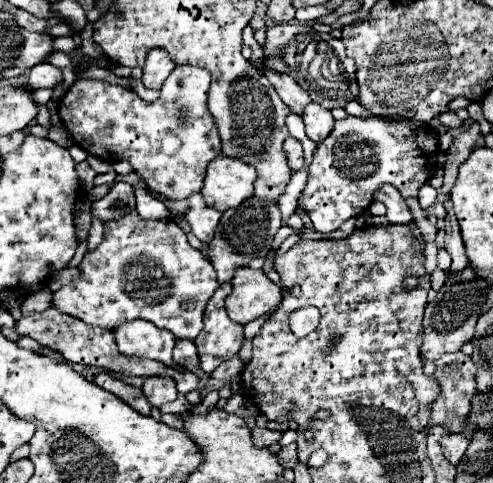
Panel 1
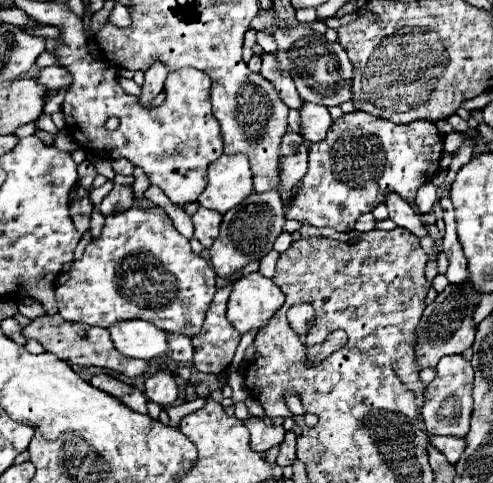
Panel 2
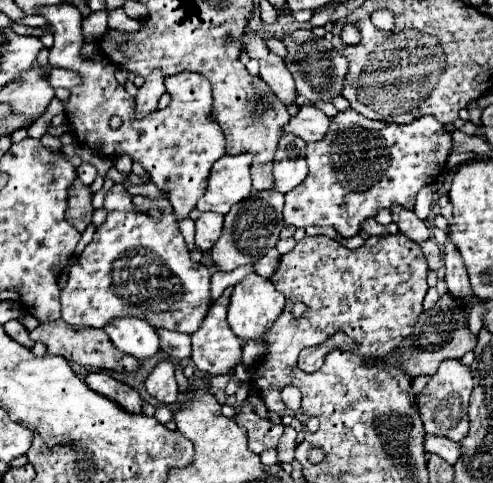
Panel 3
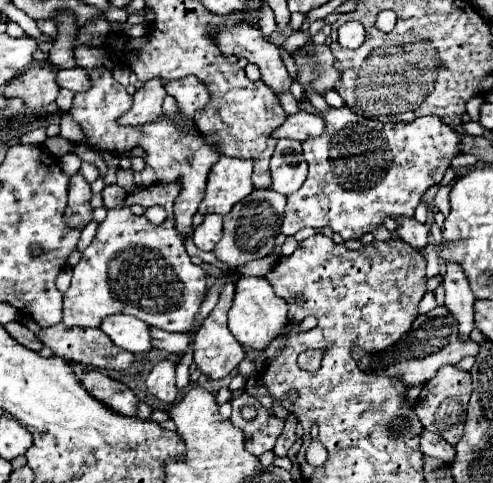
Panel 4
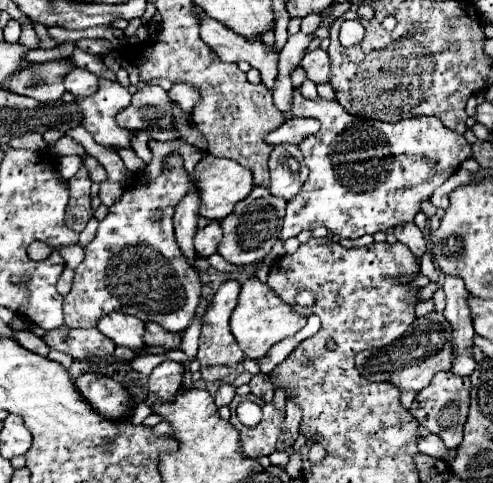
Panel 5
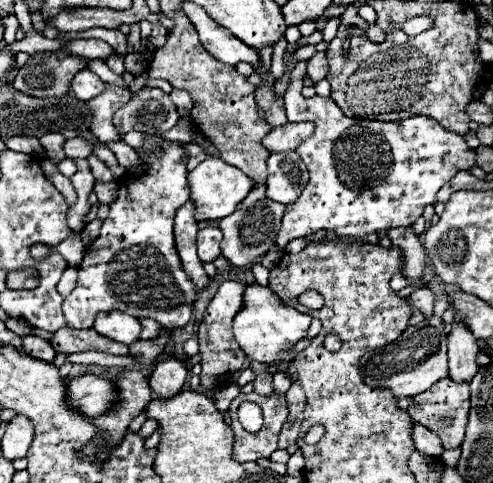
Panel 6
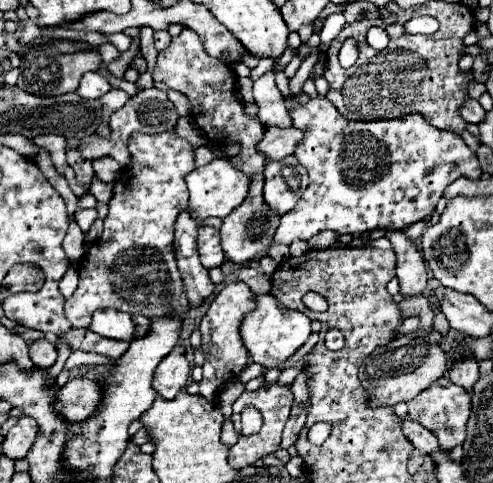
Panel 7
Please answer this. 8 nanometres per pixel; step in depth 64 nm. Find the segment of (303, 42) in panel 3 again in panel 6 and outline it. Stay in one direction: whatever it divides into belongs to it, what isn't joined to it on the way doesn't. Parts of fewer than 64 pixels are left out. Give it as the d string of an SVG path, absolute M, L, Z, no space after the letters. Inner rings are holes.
M316 52L306 64L308 64L308 78L312 82L320 82L320 80L326 78L326 74L328 74L328 60L326 60L324 52Z

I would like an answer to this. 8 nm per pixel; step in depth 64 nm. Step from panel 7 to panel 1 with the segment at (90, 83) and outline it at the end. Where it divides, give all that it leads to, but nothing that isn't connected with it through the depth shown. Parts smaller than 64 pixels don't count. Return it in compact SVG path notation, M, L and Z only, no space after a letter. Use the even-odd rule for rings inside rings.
M38 64L36 68L30 70L26 78L26 86L30 90L40 90L40 88L54 88L58 82L62 82L62 72L60 68L52 64Z

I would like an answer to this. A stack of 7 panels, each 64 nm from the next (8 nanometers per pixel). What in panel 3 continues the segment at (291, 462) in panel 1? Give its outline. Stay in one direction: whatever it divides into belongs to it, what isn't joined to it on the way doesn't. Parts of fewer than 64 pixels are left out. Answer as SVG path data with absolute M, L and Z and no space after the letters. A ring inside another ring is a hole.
M286 428L280 444L276 446L278 450L278 462L292 462L294 460L294 448L296 448L296 430L294 428Z

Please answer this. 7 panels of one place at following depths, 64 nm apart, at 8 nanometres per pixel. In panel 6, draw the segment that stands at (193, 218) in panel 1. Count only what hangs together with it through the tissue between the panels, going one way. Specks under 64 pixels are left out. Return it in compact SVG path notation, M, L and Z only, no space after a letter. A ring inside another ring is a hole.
M208 226L198 232L198 256L202 262L212 262L220 254L222 232L218 226Z

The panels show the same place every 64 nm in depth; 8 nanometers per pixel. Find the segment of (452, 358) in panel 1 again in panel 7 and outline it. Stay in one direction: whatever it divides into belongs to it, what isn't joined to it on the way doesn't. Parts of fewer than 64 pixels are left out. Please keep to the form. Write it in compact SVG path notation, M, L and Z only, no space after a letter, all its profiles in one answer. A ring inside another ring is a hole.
M440 380L432 384L428 390L420 392L420 396L408 400L408 418L422 424L426 430L434 432L444 450L452 450L454 446L464 442L468 416L470 416L470 392L448 380Z

